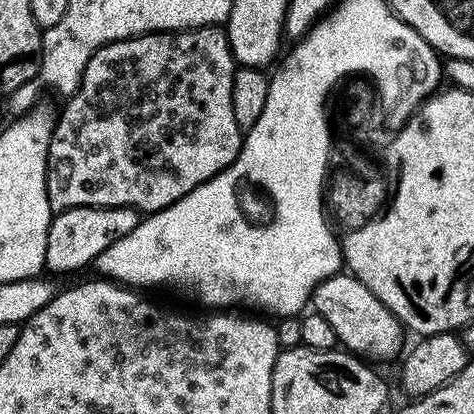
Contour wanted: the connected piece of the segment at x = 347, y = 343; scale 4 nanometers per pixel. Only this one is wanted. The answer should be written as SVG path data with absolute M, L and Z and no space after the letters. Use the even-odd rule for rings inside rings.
M340 272L329 276L321 284L315 286L311 294L310 305L314 313L325 316L325 321L337 332L337 340L342 349L364 359L395 358L404 353L403 334L405 327L361 280L357 280L350 272Z

